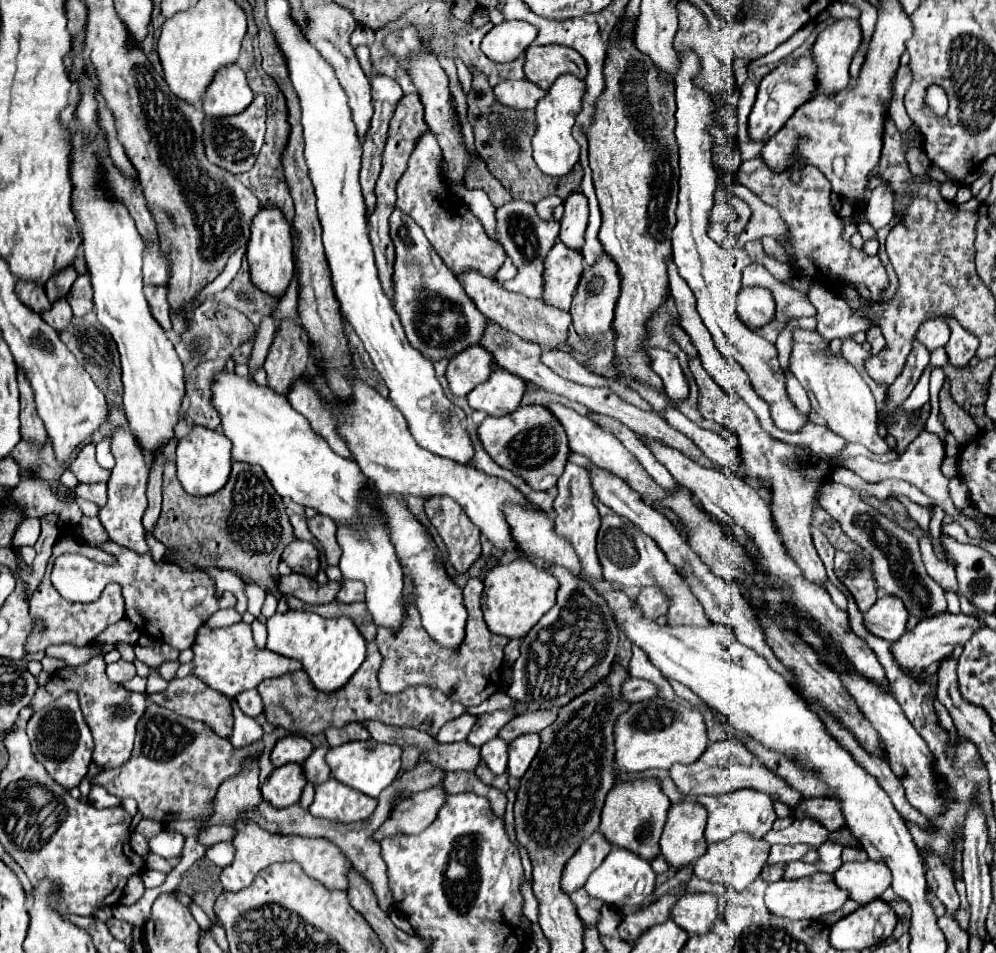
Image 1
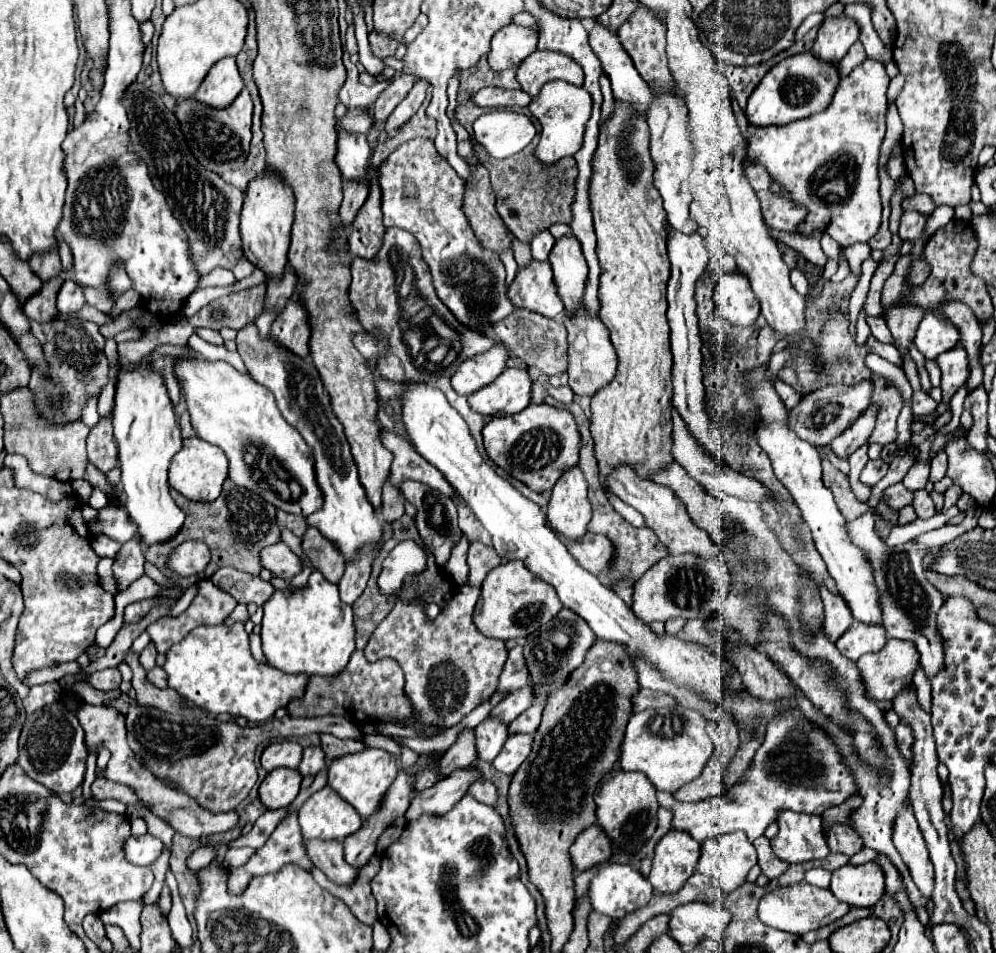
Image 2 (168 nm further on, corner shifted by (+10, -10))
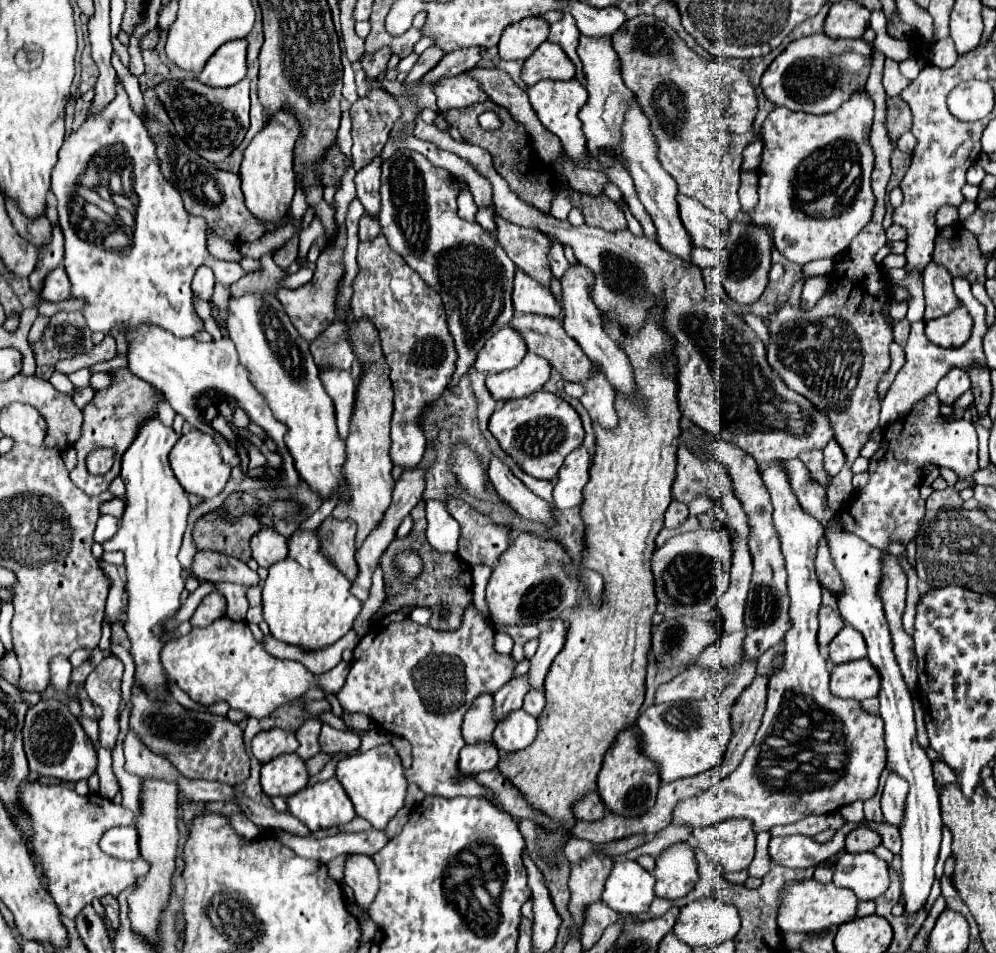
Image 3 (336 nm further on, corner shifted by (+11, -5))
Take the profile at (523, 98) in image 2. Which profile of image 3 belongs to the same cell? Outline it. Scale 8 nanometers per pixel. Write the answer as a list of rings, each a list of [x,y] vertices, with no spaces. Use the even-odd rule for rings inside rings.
[[[467,74],[437,80],[437,84],[433,84],[433,92],[437,96],[437,106],[441,112],[449,108],[465,108],[487,100],[487,94]]]

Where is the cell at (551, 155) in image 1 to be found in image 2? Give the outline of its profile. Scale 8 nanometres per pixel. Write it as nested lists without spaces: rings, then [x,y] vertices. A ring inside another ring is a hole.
[[[550,81],[542,87],[540,95],[532,99],[528,109],[542,125],[540,143],[534,149],[534,155],[542,165],[554,165],[562,157],[572,157],[580,149],[584,127],[592,111],[592,97],[584,87],[574,87],[566,81]]]

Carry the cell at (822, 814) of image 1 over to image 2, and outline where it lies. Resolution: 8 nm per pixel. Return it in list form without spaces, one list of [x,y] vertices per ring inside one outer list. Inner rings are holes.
[[[844,823],[832,825],[828,831],[824,831],[824,839],[832,853],[844,853],[848,857],[854,855],[864,845],[858,833],[854,833],[854,829]]]

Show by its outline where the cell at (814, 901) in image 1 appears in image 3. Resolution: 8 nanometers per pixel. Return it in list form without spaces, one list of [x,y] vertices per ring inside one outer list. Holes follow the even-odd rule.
[[[817,880],[791,882],[785,888],[785,896],[781,900],[777,924],[783,932],[817,932],[823,928],[837,928],[841,922],[849,922],[857,912],[857,896],[849,892],[849,888],[839,888],[835,884],[821,884]]]

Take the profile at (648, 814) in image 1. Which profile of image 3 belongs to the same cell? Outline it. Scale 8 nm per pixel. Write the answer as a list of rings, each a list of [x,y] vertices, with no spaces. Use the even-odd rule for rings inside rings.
[[[627,728],[625,732],[617,734],[615,744],[609,748],[603,760],[603,768],[597,778],[599,796],[605,802],[605,806],[611,812],[617,812],[621,816],[641,816],[653,806],[653,800],[657,796],[661,778],[657,776],[657,764],[651,760],[645,760],[641,752],[637,752],[637,730]]]

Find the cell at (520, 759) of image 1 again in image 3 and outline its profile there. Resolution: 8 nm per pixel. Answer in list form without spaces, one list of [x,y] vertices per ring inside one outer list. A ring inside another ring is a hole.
[[[525,710],[509,712],[493,730],[493,742],[503,752],[517,752],[527,748],[537,736],[537,720]]]

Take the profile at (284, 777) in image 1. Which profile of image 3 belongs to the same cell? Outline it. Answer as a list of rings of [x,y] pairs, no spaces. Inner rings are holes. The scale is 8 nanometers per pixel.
[[[295,754],[277,756],[261,768],[261,788],[267,796],[289,798],[309,782],[305,762]]]

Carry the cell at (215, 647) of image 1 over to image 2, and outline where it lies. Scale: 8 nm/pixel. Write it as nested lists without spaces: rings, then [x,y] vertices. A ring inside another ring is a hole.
[[[240,621],[192,629],[166,653],[164,671],[168,673],[168,685],[194,705],[214,715],[242,715],[254,723],[270,721],[276,709],[284,707],[294,697],[302,697],[308,683],[306,675],[290,675],[272,665],[256,663],[250,655],[248,633]]]

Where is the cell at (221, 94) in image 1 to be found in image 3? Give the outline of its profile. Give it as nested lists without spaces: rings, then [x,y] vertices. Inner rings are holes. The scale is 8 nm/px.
[[[233,40],[223,44],[205,64],[199,80],[207,86],[223,88],[237,84],[247,74],[247,40]]]

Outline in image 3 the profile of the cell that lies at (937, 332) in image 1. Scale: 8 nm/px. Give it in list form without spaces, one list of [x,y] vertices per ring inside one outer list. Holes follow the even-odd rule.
[[[963,304],[957,306],[955,312],[949,312],[949,316],[941,316],[937,320],[931,320],[925,324],[925,334],[933,344],[939,344],[943,348],[959,348],[963,346],[973,328],[973,318],[967,312]]]

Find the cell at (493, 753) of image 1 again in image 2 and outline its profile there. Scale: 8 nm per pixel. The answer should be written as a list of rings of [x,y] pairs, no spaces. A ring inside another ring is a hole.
[[[486,717],[476,727],[476,751],[478,751],[478,759],[492,763],[494,757],[502,751],[502,745],[506,743],[506,737],[508,737],[506,725],[500,723],[498,719]]]

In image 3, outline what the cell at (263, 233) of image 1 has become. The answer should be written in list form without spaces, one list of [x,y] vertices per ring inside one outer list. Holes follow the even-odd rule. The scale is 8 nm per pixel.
[[[285,110],[275,112],[267,118],[267,124],[257,132],[251,144],[245,148],[239,178],[245,194],[247,208],[265,222],[279,222],[285,212],[289,212],[295,188],[295,172],[293,172],[293,148],[299,138],[297,118]]]

